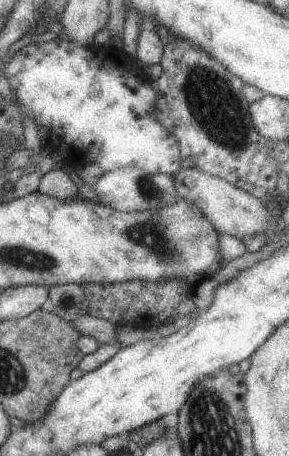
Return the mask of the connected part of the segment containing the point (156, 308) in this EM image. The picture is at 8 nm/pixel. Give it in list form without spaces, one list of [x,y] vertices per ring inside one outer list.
[[[170,278],[160,282],[146,282],[146,280],[132,280],[120,284],[86,284],[83,286],[84,296],[88,300],[88,313],[91,316],[106,320],[118,329],[124,326],[143,328],[154,334],[157,327],[171,326],[176,319],[178,303],[193,295],[194,287],[186,280]]]

